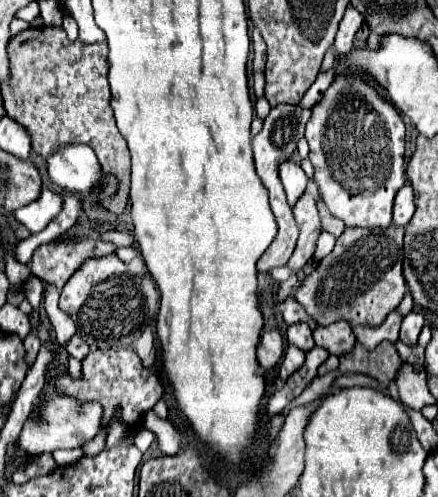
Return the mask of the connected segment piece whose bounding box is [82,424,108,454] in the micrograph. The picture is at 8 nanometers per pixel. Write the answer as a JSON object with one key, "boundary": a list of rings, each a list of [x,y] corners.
{"boundary":[[[100,424],[98,434],[96,434],[92,440],[88,440],[88,442],[82,444],[84,454],[98,454],[98,452],[102,452],[104,446],[106,446],[106,434],[108,434],[108,426],[102,426],[102,424]]]}

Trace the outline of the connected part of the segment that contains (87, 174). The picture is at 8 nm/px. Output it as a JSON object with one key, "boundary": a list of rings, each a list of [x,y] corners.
{"boundary":[[[86,144],[60,146],[46,158],[46,166],[54,184],[78,194],[90,194],[102,174],[94,150]]]}

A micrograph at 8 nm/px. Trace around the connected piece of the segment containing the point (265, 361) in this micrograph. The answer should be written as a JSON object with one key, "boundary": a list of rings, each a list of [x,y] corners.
{"boundary":[[[270,330],[270,332],[262,332],[260,336],[260,342],[258,342],[258,348],[256,348],[256,358],[258,358],[258,364],[264,368],[264,370],[270,370],[278,364],[280,356],[282,356],[282,336],[278,330]]]}

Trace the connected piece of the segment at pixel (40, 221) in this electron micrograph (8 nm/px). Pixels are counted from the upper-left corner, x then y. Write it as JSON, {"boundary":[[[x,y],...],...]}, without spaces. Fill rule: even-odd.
{"boundary":[[[44,190],[36,202],[14,212],[14,218],[22,222],[32,234],[36,234],[48,226],[48,222],[60,212],[60,208],[62,208],[62,196]]]}

